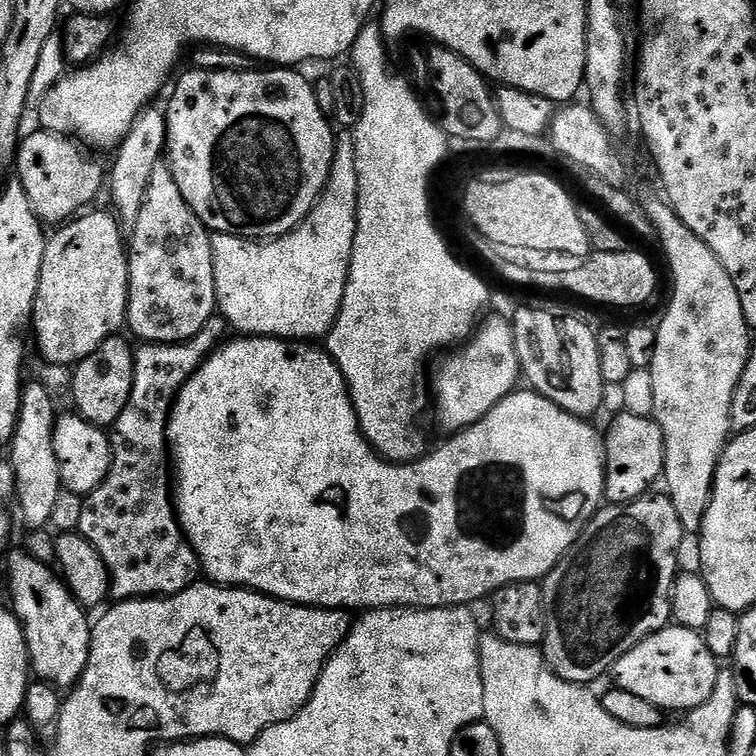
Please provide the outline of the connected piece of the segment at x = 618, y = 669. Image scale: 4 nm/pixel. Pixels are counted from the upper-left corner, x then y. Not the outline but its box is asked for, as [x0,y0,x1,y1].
[610,626,718,714]

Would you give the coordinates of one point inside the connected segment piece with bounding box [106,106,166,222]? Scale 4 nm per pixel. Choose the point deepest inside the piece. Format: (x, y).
(137, 154)

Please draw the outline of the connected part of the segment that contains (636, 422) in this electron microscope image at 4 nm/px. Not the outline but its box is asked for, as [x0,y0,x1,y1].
[602,411,664,504]

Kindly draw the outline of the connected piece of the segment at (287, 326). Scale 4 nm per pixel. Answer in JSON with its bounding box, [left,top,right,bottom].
[212,130,357,342]

